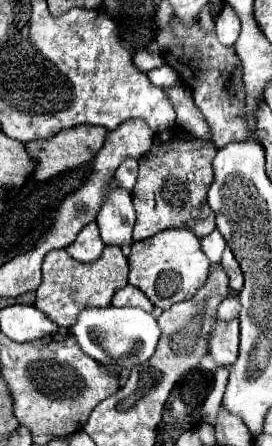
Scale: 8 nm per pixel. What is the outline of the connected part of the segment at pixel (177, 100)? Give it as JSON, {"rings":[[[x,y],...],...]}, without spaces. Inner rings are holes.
{"rings":[[[174,84],[174,86],[162,88],[162,90],[176,110],[176,124],[182,126],[184,130],[188,130],[192,136],[200,136],[202,140],[210,140],[208,126],[192,100],[192,92],[182,84]]]}

